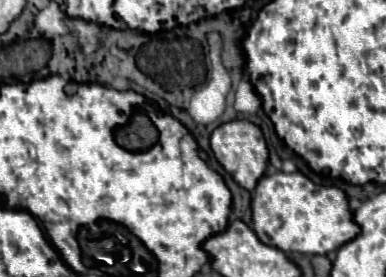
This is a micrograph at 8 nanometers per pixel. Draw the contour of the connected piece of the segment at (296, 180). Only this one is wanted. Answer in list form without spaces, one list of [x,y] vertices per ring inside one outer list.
[[[300,172],[262,176],[252,196],[252,228],[260,242],[282,252],[328,254],[358,236],[358,224],[348,208],[346,194],[334,186],[318,186]]]

